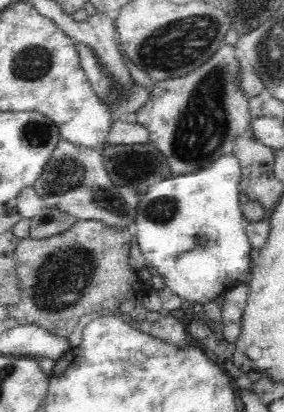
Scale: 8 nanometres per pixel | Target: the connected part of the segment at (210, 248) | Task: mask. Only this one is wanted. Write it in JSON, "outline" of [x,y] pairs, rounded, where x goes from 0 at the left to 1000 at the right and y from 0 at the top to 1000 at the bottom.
{"outline":[[[775,379],[687,417],[641,427],[581,432],[528,451],[514,471],[496,473],[475,539],[472,570],[500,621],[525,650],[539,648],[581,680],[581,694],[662,733],[704,733],[718,740],[746,733],[768,714],[792,714],[813,699],[859,684],[884,660],[877,570],[880,539],[845,510],[845,396],[831,379]]]}

